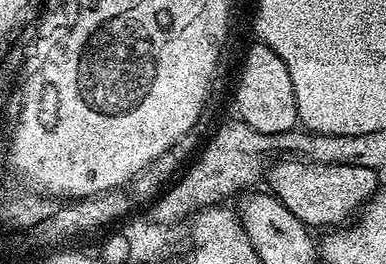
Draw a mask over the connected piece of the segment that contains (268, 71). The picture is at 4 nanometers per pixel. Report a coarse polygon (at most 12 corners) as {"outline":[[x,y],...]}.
{"outline":[[253,43],[236,116],[264,133],[298,128],[287,63]]}

